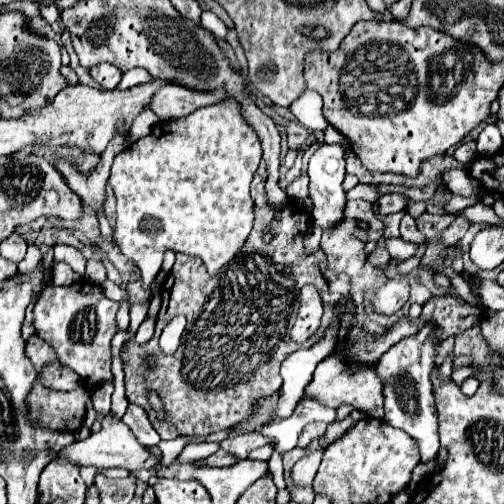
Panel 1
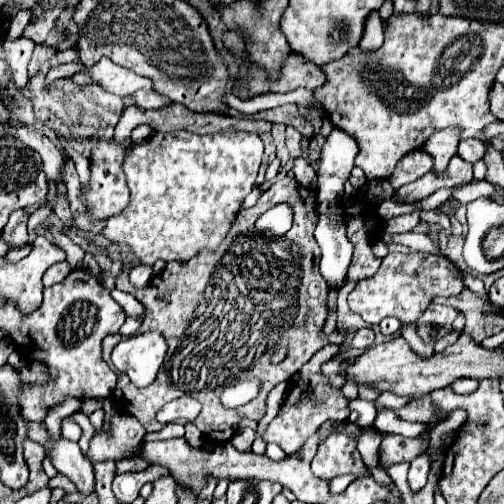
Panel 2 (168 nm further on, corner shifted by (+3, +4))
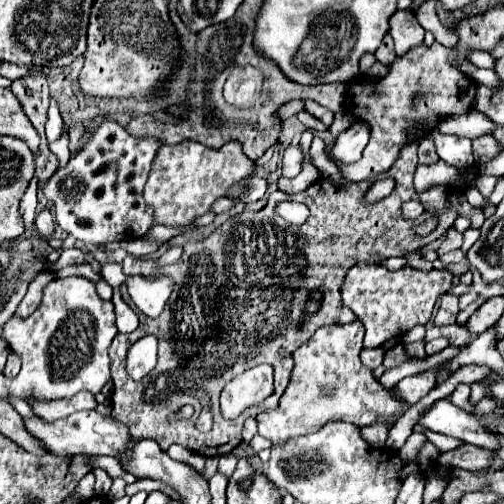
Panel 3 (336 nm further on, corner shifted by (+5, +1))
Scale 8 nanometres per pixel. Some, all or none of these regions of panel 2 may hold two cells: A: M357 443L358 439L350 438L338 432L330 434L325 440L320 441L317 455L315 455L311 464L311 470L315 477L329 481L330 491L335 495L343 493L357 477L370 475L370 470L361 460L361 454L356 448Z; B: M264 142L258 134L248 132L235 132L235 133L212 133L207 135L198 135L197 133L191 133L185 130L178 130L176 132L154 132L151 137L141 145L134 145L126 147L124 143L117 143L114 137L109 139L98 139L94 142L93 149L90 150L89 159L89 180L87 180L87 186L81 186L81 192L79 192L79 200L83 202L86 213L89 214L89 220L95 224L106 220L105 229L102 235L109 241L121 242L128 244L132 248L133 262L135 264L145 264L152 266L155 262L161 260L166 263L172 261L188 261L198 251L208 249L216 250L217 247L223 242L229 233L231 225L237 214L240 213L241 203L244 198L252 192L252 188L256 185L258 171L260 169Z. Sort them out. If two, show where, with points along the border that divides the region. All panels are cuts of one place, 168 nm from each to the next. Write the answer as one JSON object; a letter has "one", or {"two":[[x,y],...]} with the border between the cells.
{"A":{"two":[[358,476],[349,472],[343,473],[329,481]]},"B":{"two":[[132,146],[122,166],[129,190],[129,202],[123,211],[107,221]]}}

